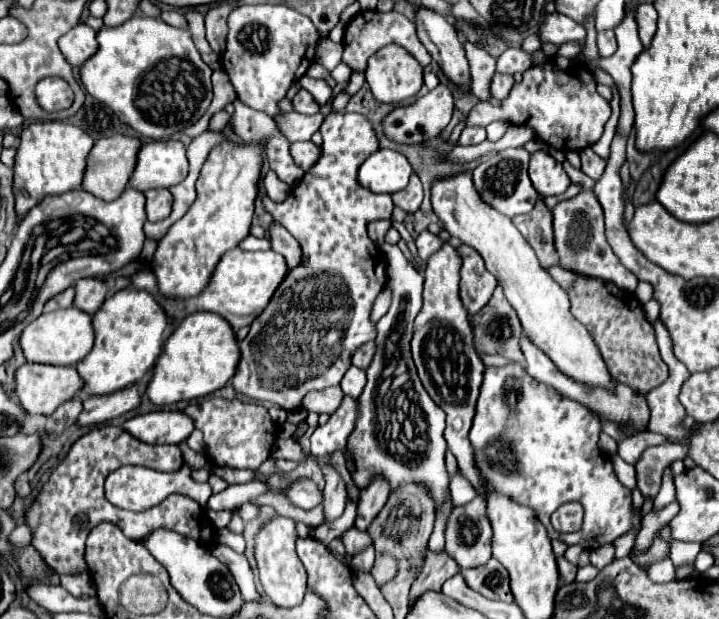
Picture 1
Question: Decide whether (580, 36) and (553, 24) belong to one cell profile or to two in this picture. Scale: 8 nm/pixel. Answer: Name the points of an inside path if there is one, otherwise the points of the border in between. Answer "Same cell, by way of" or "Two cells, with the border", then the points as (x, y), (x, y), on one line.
Same cell, by way of (560, 36)

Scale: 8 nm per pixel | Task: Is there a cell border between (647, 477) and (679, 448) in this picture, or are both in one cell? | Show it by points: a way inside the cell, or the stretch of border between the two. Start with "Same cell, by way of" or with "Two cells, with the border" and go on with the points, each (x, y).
Same cell, by way of (661, 464)

